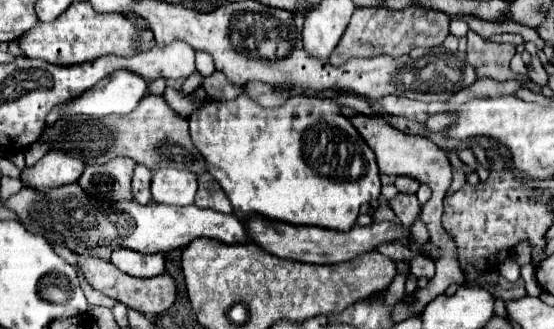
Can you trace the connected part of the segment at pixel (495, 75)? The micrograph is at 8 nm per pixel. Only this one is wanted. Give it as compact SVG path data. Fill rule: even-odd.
M468 31L468 63L476 67L478 77L492 77L496 81L520 79L526 83L526 75L514 75L510 71L510 59L516 49L510 43L492 43L474 31Z

